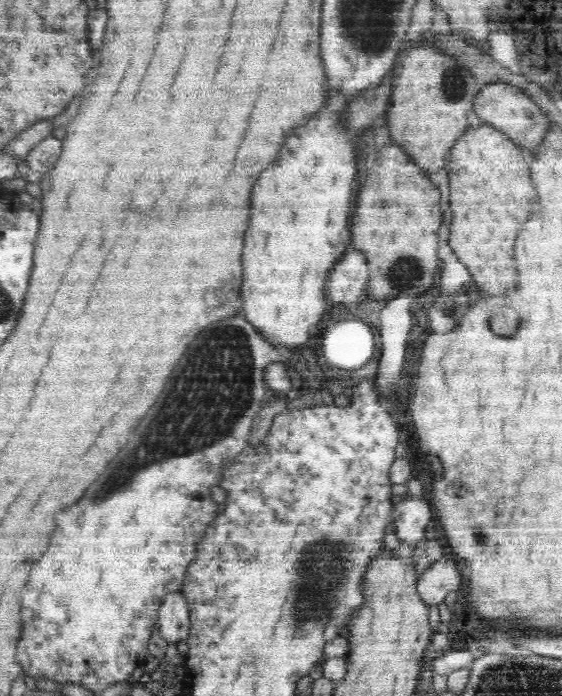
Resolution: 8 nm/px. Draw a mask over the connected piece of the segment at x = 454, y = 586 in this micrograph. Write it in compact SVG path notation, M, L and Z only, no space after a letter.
M437 561L419 576L417 592L426 606L436 606L445 602L449 592L457 592L462 586L463 577L463 569L456 562Z

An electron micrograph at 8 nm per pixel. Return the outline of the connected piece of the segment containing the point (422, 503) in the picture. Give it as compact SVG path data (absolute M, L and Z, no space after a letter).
M404 487L401 490L406 499L394 507L394 531L402 544L416 546L417 542L425 539L426 526L433 519L432 510L425 498L406 495Z

